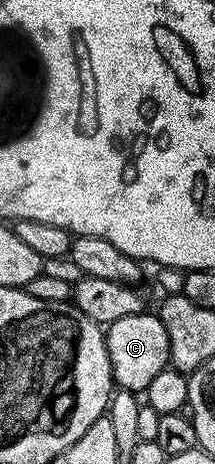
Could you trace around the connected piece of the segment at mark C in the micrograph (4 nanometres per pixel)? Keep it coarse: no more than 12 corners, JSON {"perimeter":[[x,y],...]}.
{"perimeter":[[159,314],[107,324],[117,388],[147,392],[170,363]]}

